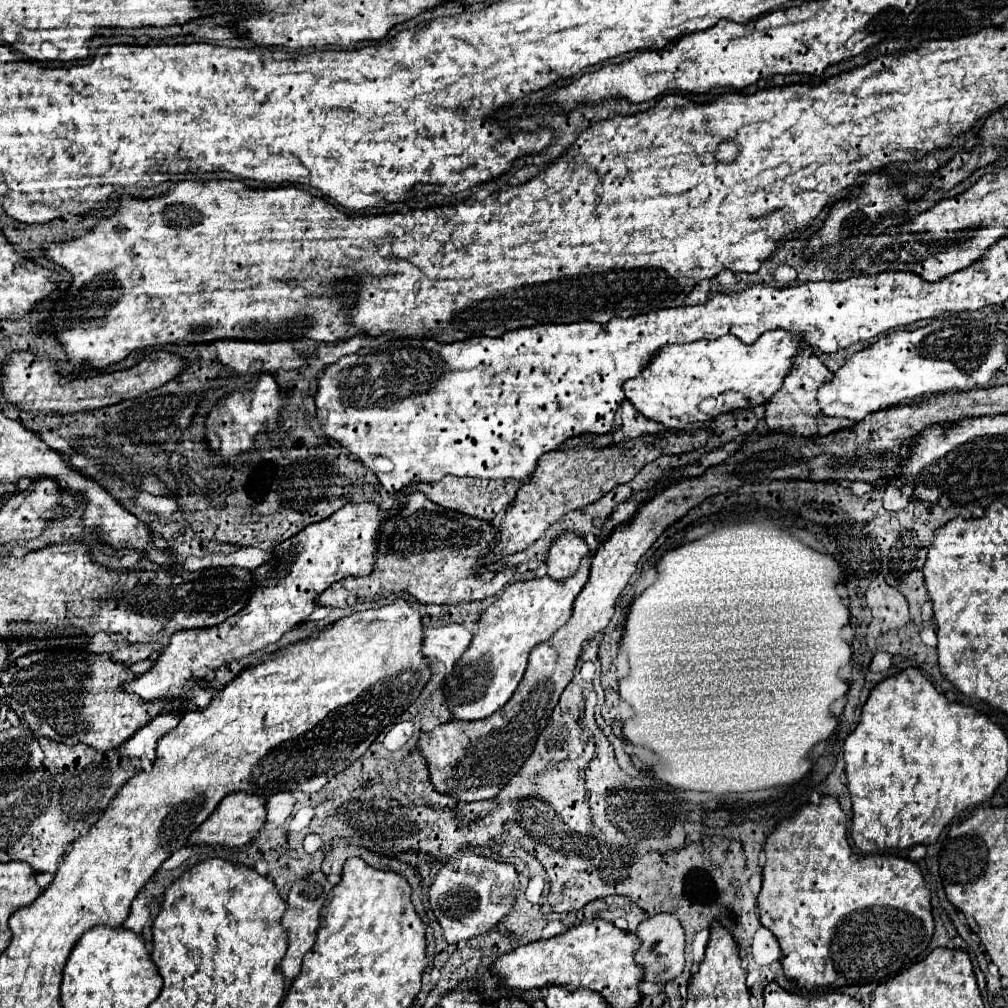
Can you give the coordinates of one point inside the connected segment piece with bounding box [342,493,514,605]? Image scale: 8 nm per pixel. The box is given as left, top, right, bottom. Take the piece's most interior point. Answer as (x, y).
(425, 550)

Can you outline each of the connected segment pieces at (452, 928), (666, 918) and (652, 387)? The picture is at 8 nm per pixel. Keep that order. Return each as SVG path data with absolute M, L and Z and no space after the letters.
M468 851L458 853L444 863L430 887L428 897L444 931L444 939L462 947L468 939L490 931L502 917L508 915L516 903L518 887L518 873L512 865Z
M658 913L654 917L648 917L638 925L636 935L642 941L636 953L636 961L644 967L644 981L666 983L684 971L684 929L672 913Z
M770 331L756 343L746 345L734 335L718 341L696 341L690 345L666 345L650 359L646 369L622 385L626 399L648 419L668 429L682 429L690 423L710 421L734 409L752 409L764 405L790 373L792 357L802 341L792 333Z

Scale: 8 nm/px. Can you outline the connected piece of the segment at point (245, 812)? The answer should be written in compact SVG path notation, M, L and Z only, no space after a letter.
M230 793L226 795L214 813L192 833L188 845L226 845L226 847L242 847L250 843L260 827L266 821L266 803L258 795L250 793Z

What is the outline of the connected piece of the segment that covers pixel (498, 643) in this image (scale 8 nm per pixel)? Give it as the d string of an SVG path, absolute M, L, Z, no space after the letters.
M592 553L566 581L554 581L552 577L544 575L508 585L504 593L480 615L478 633L474 633L472 643L462 655L462 661L458 659L444 683L444 695L454 719L484 719L504 707L526 671L530 651L542 641L550 639L554 631L570 619L572 603L588 581L590 559Z

